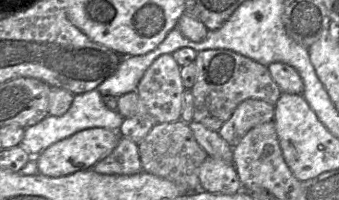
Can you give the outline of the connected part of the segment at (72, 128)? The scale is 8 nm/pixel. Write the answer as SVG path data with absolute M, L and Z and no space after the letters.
M97 89L74 95L73 102L64 115L48 115L37 124L25 129L21 145L27 150L32 158L18 173L29 176L38 174L38 166L35 157L54 143L89 128L105 128L118 131L123 120L124 118L117 110L110 110L106 107L102 100L102 95Z

